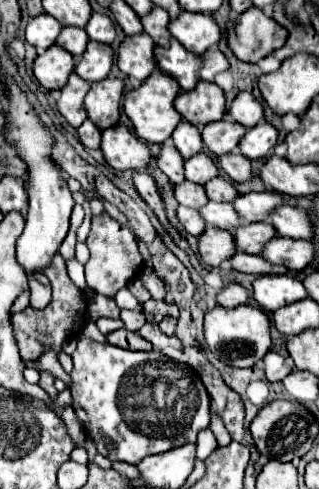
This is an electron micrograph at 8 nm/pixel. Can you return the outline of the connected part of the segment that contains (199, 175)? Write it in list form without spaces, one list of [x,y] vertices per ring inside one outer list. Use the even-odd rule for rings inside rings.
[[[205,152],[185,160],[185,178],[189,182],[195,182],[195,184],[207,184],[209,180],[217,178],[219,176],[219,170],[213,162],[213,158]]]

